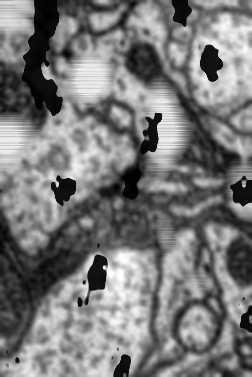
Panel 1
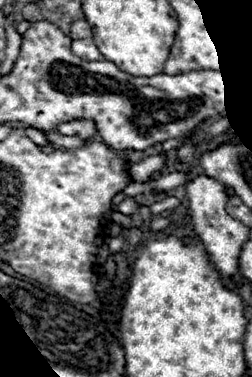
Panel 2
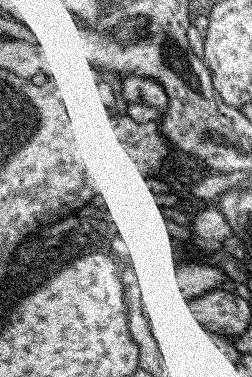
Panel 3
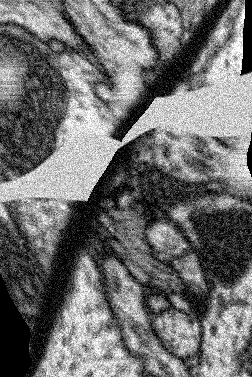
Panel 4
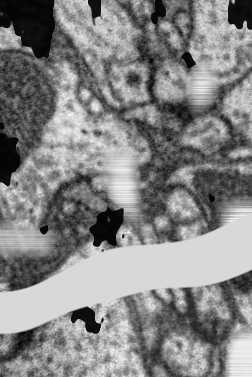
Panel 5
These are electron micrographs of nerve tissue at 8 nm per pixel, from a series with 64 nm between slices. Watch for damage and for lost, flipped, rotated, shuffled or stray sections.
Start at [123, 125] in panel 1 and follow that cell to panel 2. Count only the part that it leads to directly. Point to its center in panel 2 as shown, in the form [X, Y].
[80, 128]

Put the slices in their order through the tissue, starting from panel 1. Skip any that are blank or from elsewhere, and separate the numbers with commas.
1, 2, 3, 4, 5

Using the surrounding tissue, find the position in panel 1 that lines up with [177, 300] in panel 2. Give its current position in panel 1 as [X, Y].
[101, 309]

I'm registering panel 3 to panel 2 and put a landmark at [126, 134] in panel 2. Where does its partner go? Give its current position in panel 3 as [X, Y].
[179, 132]

